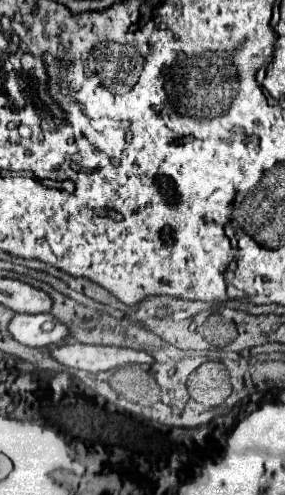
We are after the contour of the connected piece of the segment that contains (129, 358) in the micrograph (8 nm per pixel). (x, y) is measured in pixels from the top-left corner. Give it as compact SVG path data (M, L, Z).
M66 343L50 351L52 359L70 369L82 371L108 371L126 363L154 363L154 359L144 351L122 349L122 347L94 347L84 343Z

